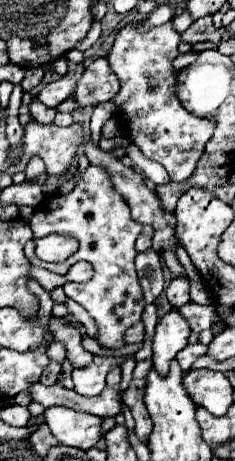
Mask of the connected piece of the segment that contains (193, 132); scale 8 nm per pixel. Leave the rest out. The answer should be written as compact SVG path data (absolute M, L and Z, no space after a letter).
M164 23L146 33L140 33L136 25L126 25L116 35L108 63L122 83L114 103L118 105L120 115L126 115L122 125L124 133L148 159L164 165L172 181L186 181L204 155L204 145L214 131L214 123L210 123L210 119L190 115L180 107L174 95L176 71L172 69L172 61L180 53L178 45L180 35L172 29L172 23Z

